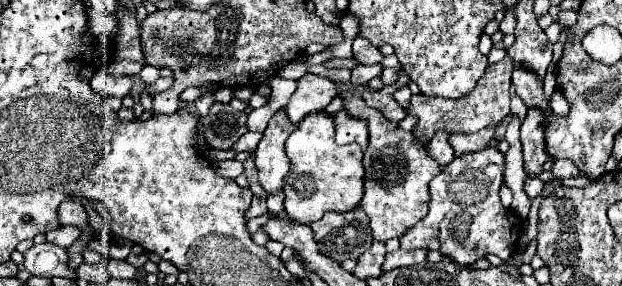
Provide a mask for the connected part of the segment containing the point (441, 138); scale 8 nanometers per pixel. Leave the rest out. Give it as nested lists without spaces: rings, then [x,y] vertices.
[[[439,130],[437,134],[433,134],[433,138],[429,142],[429,152],[441,166],[447,166],[455,158],[455,152],[453,152],[451,144],[447,142],[447,138],[449,138],[449,132]]]

